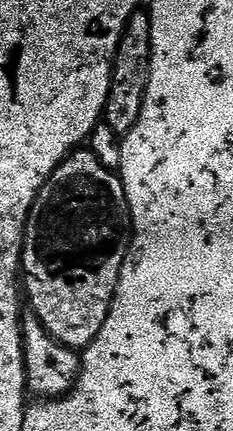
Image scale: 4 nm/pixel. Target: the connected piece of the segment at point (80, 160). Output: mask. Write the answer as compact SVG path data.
M91 148L68 154L50 175L24 229L22 289L44 330L67 349L83 351L112 310L122 263L132 242L132 208L119 172L102 167Z

